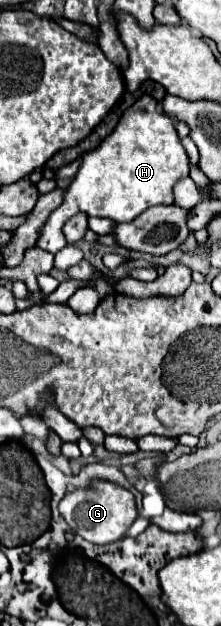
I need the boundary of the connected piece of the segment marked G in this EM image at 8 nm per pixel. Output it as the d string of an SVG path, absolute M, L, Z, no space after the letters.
M92 481L84 489L66 493L64 499L60 501L58 509L76 535L80 535L86 541L96 543L96 545L108 545L108 543L122 539L128 533L134 519L138 517L138 507L136 507L134 495L128 489L124 489L122 485L110 483L110 481Z

